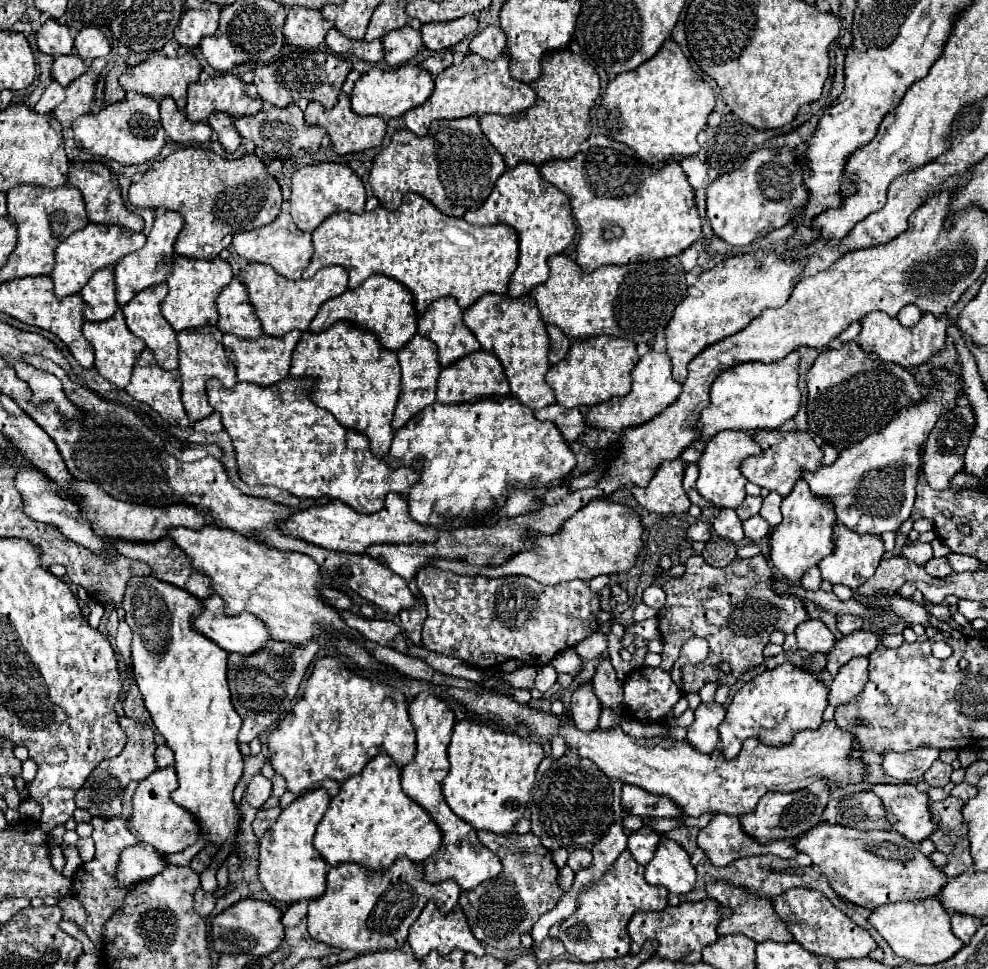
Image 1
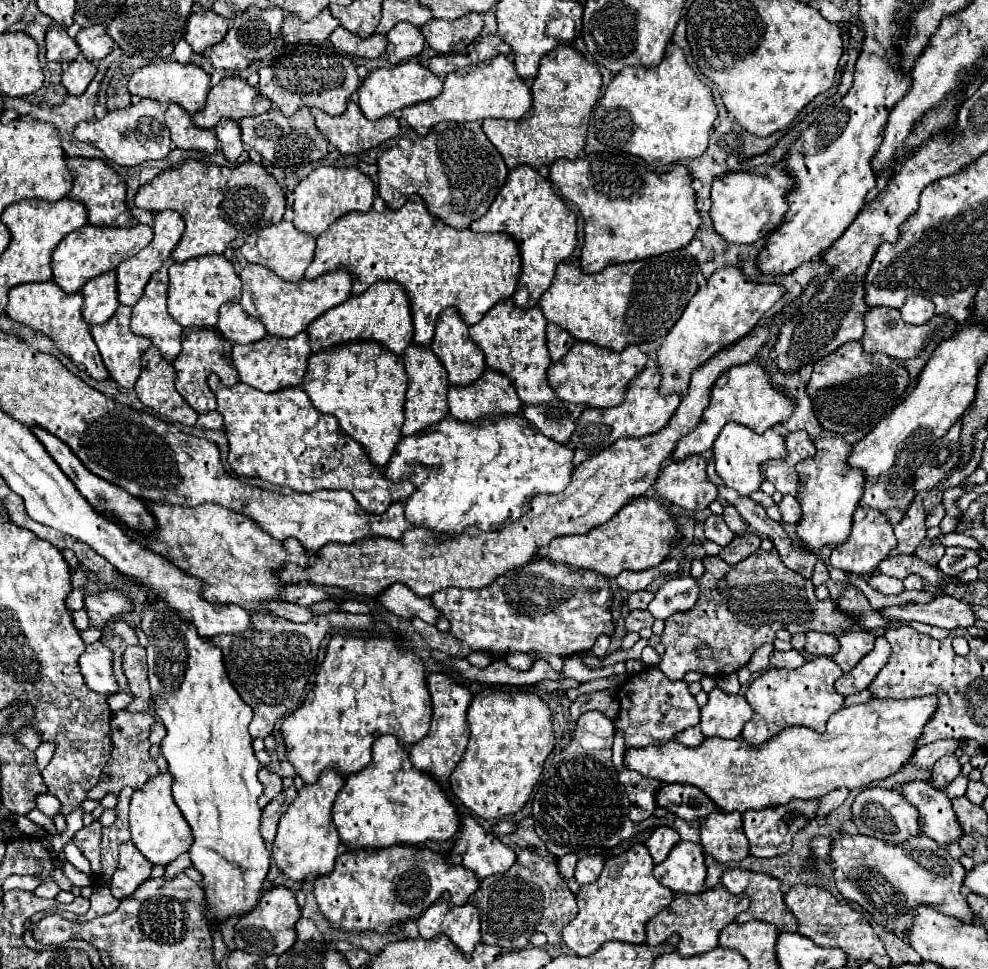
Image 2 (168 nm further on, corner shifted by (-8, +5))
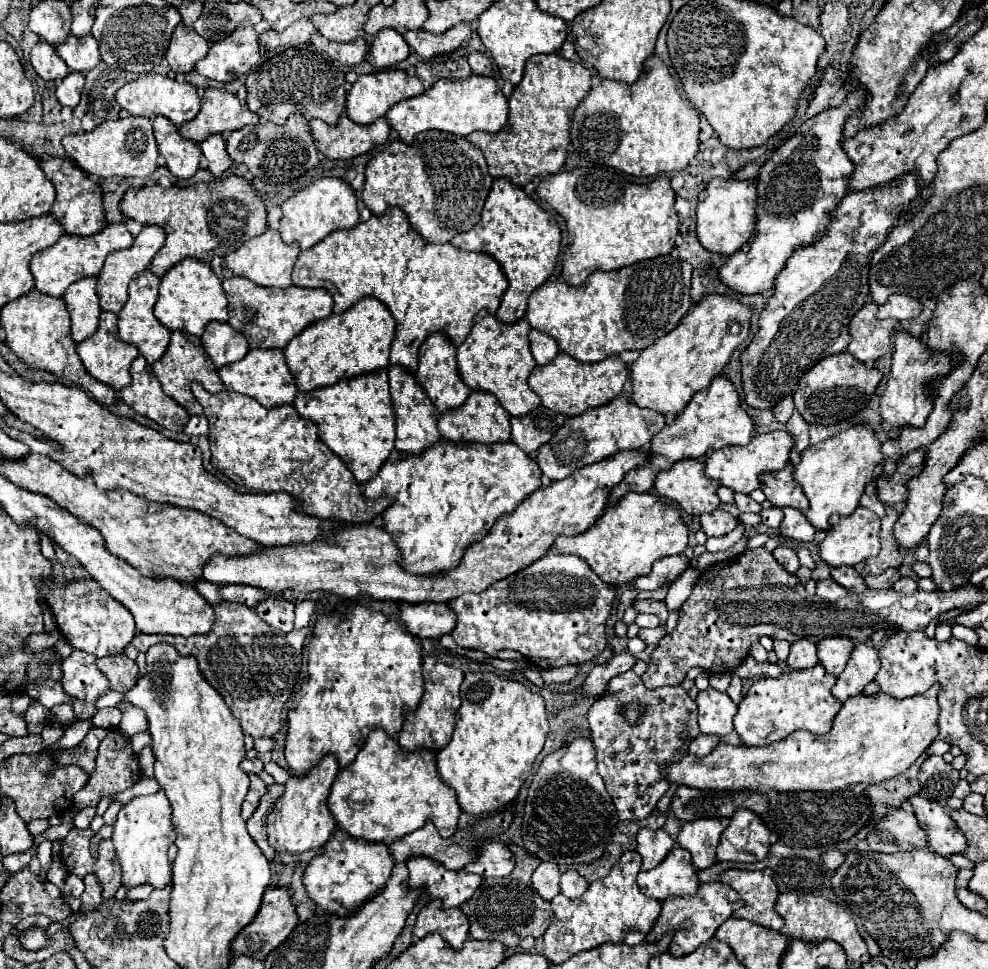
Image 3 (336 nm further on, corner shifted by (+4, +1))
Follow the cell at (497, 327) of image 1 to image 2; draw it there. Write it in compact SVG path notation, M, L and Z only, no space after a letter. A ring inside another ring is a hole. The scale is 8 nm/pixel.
M513 299L499 301L493 309L485 313L481 323L469 327L471 339L485 353L485 363L489 369L503 373L515 385L519 399L525 405L541 405L549 403L555 397L555 391L547 383L547 367L551 365L551 357L547 351L545 339L547 319L543 317L539 307L521 309L513 303Z

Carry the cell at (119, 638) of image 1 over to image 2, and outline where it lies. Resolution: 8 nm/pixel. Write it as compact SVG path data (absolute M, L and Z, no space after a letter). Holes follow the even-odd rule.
M141 645L127 647L123 653L123 673L133 693L133 701L127 705L127 711L145 711L151 703L149 679L147 679L147 661L145 649Z

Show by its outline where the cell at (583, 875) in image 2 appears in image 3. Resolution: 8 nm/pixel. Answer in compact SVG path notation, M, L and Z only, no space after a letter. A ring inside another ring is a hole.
M575 869L565 871L565 873L561 875L561 893L567 895L569 899L581 897L581 895L587 891L587 887L589 887L589 883L587 883L585 877L579 875Z

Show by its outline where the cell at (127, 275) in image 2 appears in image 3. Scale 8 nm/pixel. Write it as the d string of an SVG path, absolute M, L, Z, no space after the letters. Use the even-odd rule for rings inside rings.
M145 225L141 229L141 233L135 237L135 243L129 249L121 249L111 253L105 259L105 267L97 277L97 295L101 301L103 311L111 311L111 313L119 313L123 309L123 305L127 303L127 287L129 281L133 277L137 277L137 273L145 271L153 259L153 255L163 247L165 243L165 231L159 225Z

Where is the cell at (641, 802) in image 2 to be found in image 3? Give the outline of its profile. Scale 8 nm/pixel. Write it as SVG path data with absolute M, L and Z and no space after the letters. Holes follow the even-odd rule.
M627 671L613 677L607 693L589 709L589 731L597 749L597 771L605 781L619 819L645 819L669 789L661 765L687 755L687 743L699 735L697 705L681 685L647 689L639 675ZM627 705L637 705L641 711L635 723L623 713Z

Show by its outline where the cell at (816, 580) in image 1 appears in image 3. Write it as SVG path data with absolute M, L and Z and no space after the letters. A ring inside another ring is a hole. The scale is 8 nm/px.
M777 547L777 549L773 551L773 557L775 557L789 573L797 573L797 569L799 569L799 559L797 559L797 553L795 553L793 549L789 549L789 547Z

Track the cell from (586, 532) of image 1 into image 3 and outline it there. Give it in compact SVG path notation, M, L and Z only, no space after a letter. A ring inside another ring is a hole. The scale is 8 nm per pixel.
M627 493L623 499L619 499L613 505L607 505L605 513L599 517L599 521L589 527L585 533L575 537L559 535L555 539L555 549L565 555L577 555L587 561L587 565L609 585L623 585L629 583L635 575L647 575L651 571L651 565L657 559L669 557L669 555L681 555L687 547L687 527L681 521L681 513L667 503L661 503L659 497L649 493Z

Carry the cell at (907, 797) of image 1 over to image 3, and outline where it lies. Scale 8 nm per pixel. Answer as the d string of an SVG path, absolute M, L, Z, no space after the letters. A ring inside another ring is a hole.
M919 795L909 797L909 803L913 805L913 813L917 815L921 829L927 833L927 847L931 851L949 857L965 849L965 835L957 831L957 825L939 803L923 799Z

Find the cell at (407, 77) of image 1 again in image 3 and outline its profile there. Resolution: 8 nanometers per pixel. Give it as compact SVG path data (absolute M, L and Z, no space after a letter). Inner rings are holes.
M387 69L387 71L379 71L379 73L369 73L369 75L359 75L359 79L353 83L351 91L347 93L347 117L359 125L369 125L373 121L377 121L379 117L383 117L395 103L403 101L403 99L411 99L417 97L425 91L421 79L417 77L409 77L405 71L401 69Z

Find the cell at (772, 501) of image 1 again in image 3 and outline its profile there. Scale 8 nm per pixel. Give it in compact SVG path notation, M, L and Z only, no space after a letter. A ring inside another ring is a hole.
M781 507L783 511L783 521L779 531L787 537L795 537L801 541L813 541L815 537L815 529L813 525L805 519L805 515L793 507Z

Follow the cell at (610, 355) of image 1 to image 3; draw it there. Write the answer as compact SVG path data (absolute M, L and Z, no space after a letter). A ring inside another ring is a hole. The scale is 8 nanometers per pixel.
M559 353L557 359L553 359L553 363L535 367L527 383L541 397L541 403L547 409L561 411L569 417L575 417L575 415L585 413L587 409L601 407L609 403L615 395L619 395L623 391L627 375L629 375L629 369L619 355L607 357L597 363L581 363L567 353Z

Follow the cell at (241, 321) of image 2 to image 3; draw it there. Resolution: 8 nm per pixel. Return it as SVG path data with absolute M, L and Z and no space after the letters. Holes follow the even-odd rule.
M211 321L205 327L201 341L217 369L243 359L249 351L249 343L239 335L239 331L221 321Z

